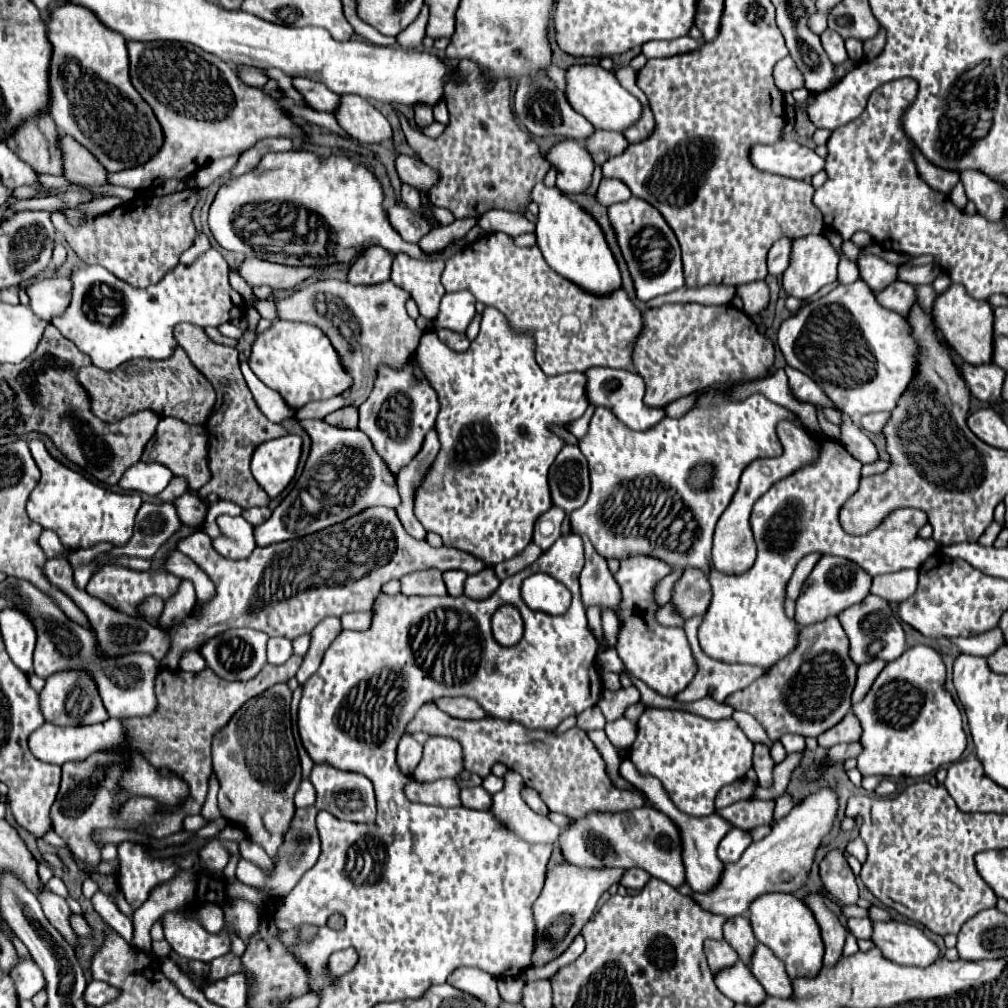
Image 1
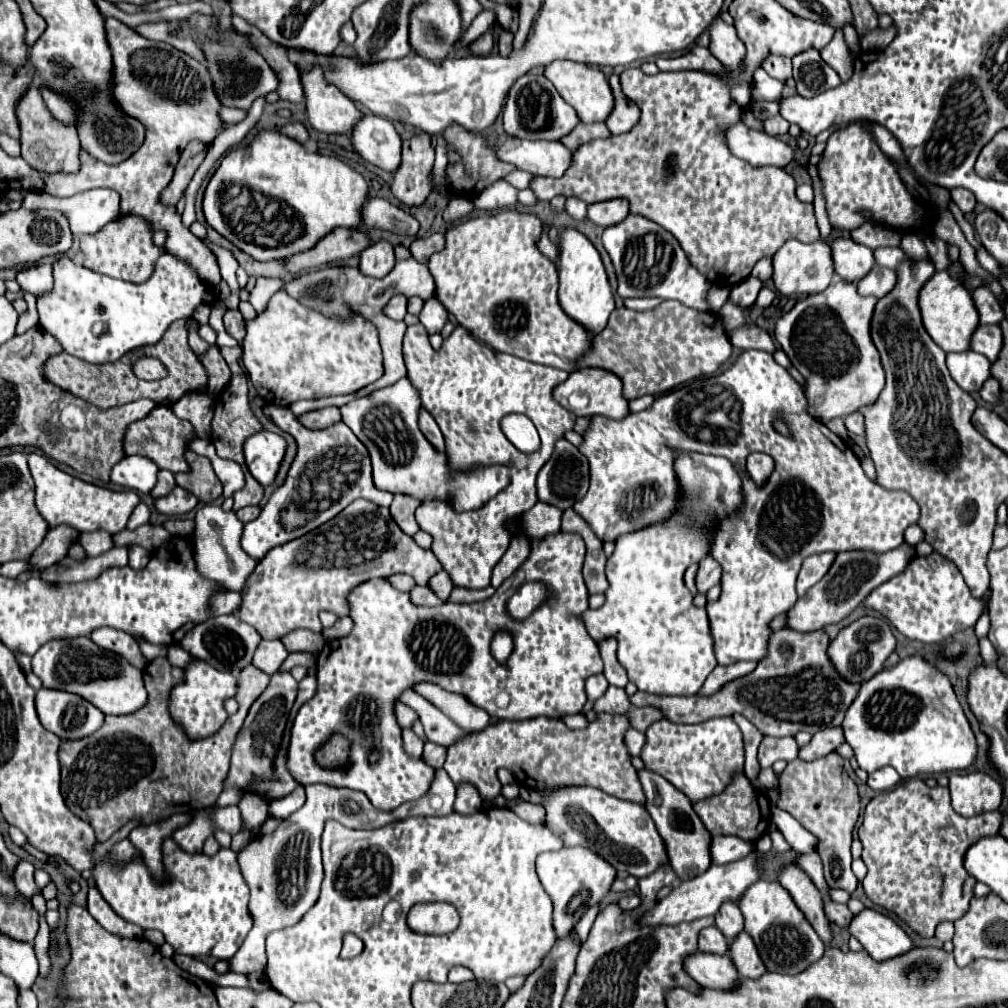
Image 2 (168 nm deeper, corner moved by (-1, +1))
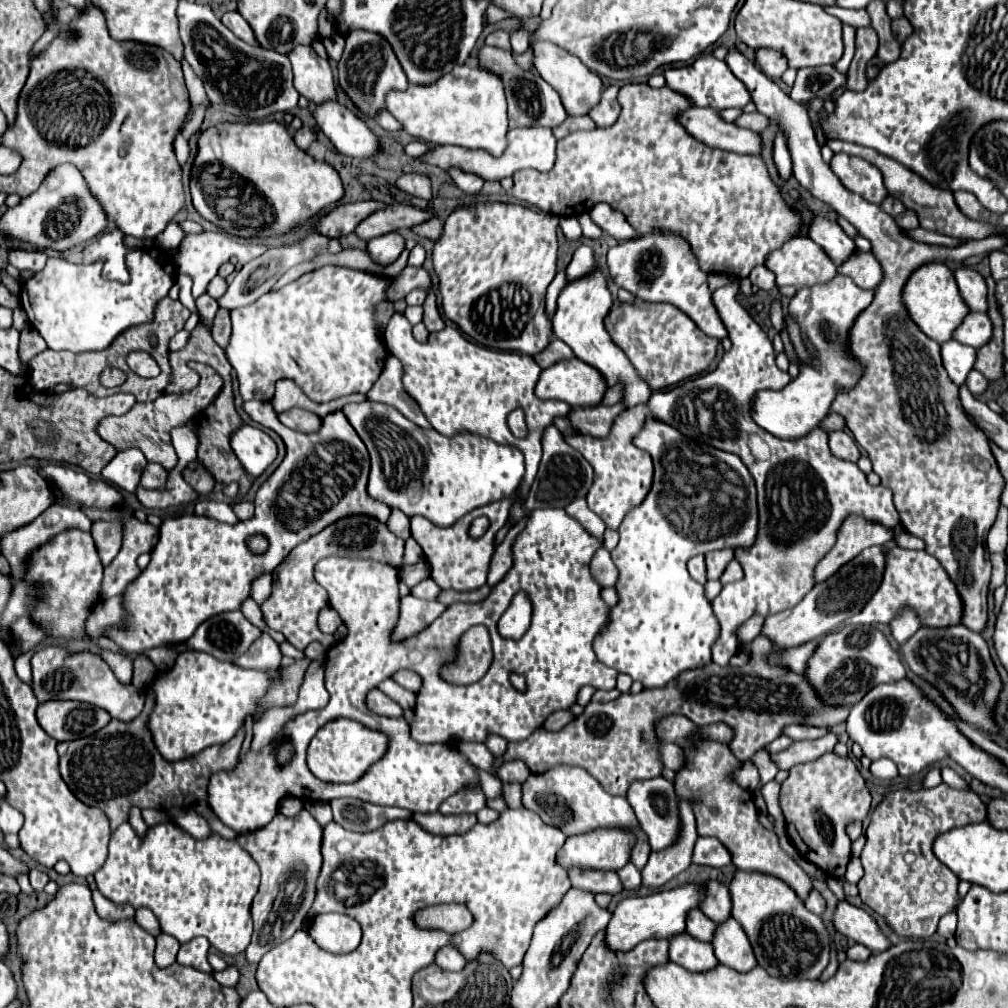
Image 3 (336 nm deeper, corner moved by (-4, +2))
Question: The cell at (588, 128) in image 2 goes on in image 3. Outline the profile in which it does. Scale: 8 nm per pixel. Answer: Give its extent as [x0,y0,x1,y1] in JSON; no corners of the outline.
[553,115,597,139]

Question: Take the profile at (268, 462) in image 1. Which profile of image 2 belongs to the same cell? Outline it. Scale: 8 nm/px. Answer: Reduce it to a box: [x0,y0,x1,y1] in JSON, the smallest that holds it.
[244,430,286,486]

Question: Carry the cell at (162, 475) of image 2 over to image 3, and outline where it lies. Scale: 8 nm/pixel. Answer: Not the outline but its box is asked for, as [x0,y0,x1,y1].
[141,463,169,489]

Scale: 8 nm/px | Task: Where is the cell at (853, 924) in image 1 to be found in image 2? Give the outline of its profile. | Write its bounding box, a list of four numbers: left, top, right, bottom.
[824,902,854,928]

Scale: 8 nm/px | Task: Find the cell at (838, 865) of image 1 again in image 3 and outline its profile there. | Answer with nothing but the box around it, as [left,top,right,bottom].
[779,753,871,881]

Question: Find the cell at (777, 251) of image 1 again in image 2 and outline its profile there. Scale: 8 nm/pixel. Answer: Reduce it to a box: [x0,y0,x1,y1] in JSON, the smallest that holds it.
[752,258,772,282]

